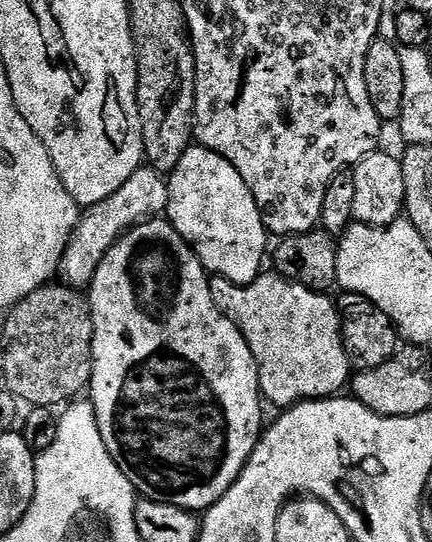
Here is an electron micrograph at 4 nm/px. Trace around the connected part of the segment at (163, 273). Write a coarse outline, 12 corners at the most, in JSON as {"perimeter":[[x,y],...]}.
{"perimeter":[[159,216],[88,287],[88,401],[145,501],[209,510],[258,367]]}

